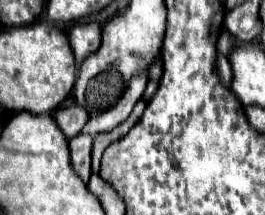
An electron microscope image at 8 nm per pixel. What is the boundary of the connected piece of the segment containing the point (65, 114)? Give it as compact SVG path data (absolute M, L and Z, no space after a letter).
M80 105L66 107L66 109L58 109L58 111L54 113L54 117L56 117L58 127L62 129L62 133L64 133L68 139L76 137L76 135L82 131L82 127L86 125L86 121L88 121L88 113L86 113L86 109L80 107Z

